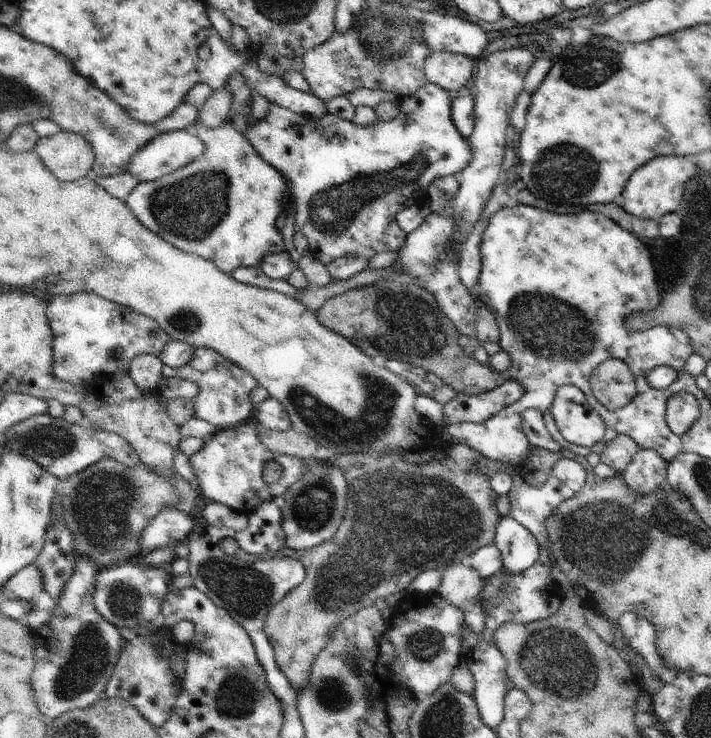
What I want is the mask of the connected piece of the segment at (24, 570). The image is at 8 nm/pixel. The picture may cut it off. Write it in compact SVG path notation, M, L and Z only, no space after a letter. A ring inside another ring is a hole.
M32 564L22 567L10 577L1 588L1 594L8 600L27 600L36 603L40 592L44 590L39 568Z

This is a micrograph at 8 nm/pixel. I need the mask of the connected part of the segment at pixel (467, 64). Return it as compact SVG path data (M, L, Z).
M434 51L425 60L427 82L437 84L448 92L470 85L475 69L475 59L462 53Z

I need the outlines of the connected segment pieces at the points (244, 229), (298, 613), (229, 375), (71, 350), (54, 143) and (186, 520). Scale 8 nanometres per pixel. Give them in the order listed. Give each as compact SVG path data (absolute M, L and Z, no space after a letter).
M230 118L224 120L222 124L214 128L195 123L192 124L189 129L204 141L204 154L201 154L194 162L187 164L185 167L161 176L155 181L142 181L138 183L138 186L132 190L126 200L132 214L134 214L148 230L152 230L154 234L158 234L160 238L164 238L166 242L169 242L172 246L178 248L178 250L184 248L186 252L192 252L192 254L215 262L216 266L227 275L231 275L240 267L258 267L262 258L268 255L275 255L284 248L285 242L282 239L281 230L276 227L276 218L284 211L283 199L287 194L287 182L281 172L278 172L270 163L264 162L264 159L254 150L251 142L243 134L238 133L234 127L232 127L229 120Z
M456 443L455 445L446 444L439 447L438 455L434 456L431 461L427 463L411 463L405 461L400 455L380 455L375 456L364 452L363 454L354 454L350 458L356 458L356 467L344 473L344 478L347 482L348 498L346 499L346 510L343 516L342 524L338 527L336 534L327 541L324 541L318 546L295 551L288 547L282 549L279 553L268 552L269 558L274 555L288 557L289 559L296 559L302 563L305 568L305 579L295 588L292 589L277 605L274 605L272 610L266 615L264 632L268 637L272 648L275 650L275 659L280 667L280 670L286 675L286 678L294 684L293 690L299 690L308 684L310 669L316 660L316 657L322 649L329 643L335 630L340 626L343 620L349 616L356 614L364 607L371 607L378 598L386 598L390 594L396 592L405 593L407 586L424 571L430 569L445 570L452 564L464 562L464 558L473 555L482 547L494 543L495 528L501 519L496 508L497 494L492 490L489 483L489 478L480 475L477 472L477 462L482 456L476 449L470 448L468 445Z
M206 347L195 349L192 360L177 369L163 365L161 378L169 379L170 377L189 380L198 385L199 391L194 398L195 417L211 422L219 429L235 427L248 418L254 407L250 402L250 392L259 386L253 374L236 366L214 349Z
M76 292L70 296L58 296L47 304L48 322L53 332L53 373L56 378L73 385L89 386L100 376L109 376L117 370L129 370L131 360L139 354L159 356L164 345L171 339L161 326L149 316L127 306L114 304L99 294Z
M62 130L51 137L42 137L34 150L50 172L61 181L75 181L93 170L95 152L92 145L79 133Z
M167 506L144 529L141 536L142 554L184 542L193 528L194 520L189 513Z

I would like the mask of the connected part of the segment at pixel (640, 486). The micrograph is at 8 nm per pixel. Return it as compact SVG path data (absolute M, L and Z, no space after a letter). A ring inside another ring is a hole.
M640 449L622 474L628 492L649 495L664 486L667 462L655 450Z

